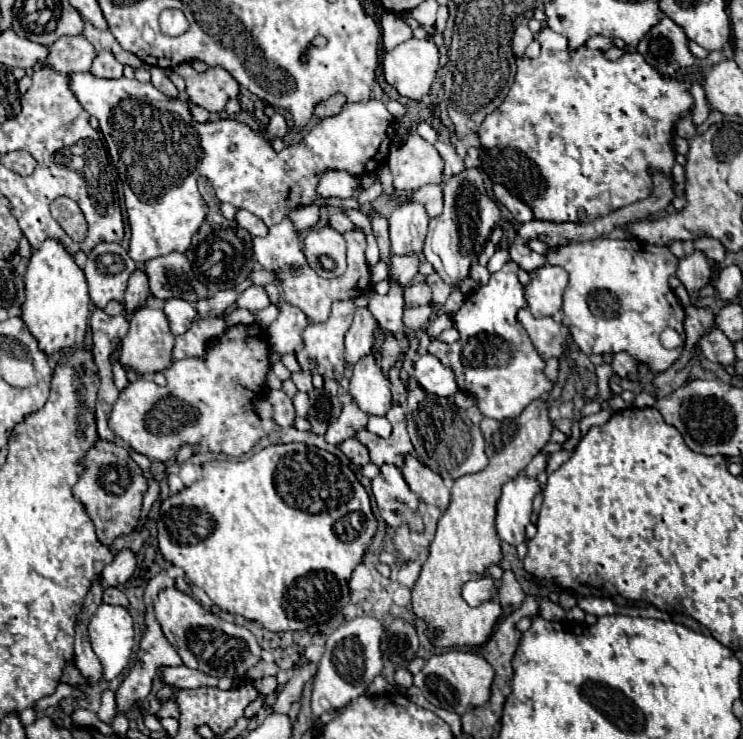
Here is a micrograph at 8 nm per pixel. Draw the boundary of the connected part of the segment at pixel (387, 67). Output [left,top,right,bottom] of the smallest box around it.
[383,38,439,100]

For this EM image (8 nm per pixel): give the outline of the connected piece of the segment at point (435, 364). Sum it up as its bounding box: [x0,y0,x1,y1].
[411,354,459,398]

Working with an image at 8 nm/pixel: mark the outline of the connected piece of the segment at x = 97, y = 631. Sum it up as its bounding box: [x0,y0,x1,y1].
[89,604,135,680]

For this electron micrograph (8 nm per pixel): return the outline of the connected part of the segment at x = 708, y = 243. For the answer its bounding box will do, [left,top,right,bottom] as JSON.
[693,238,725,262]

